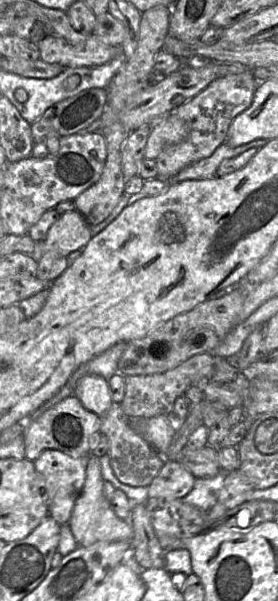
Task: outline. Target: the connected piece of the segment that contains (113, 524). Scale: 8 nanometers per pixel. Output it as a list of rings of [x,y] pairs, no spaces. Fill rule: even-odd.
[[[91,455],[86,467],[86,477],[78,496],[68,525],[78,546],[88,547],[97,542],[132,541],[134,530],[129,521],[120,519],[112,510],[103,493],[104,480],[101,475],[99,458]]]

